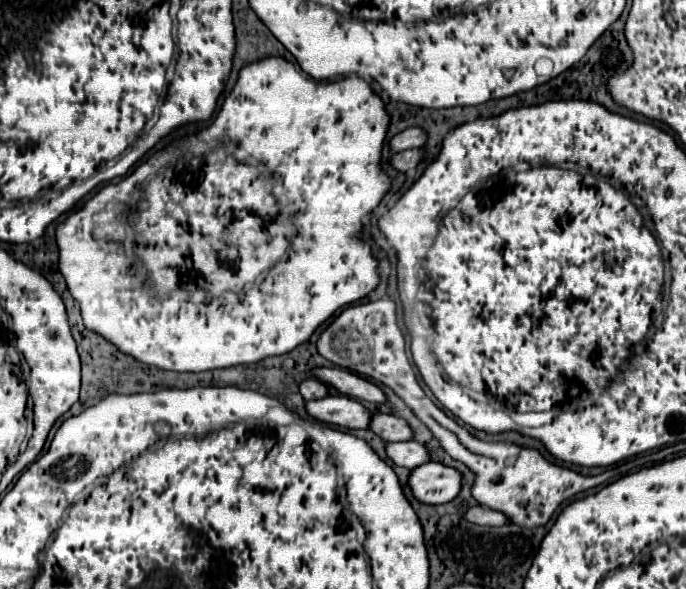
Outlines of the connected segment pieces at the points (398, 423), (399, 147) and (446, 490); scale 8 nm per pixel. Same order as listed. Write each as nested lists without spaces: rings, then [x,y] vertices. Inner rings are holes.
[[[374,414],[374,424],[370,430],[386,442],[406,442],[414,438],[414,430],[408,426],[408,422],[390,414]]]
[[[406,128],[404,132],[396,134],[390,140],[390,146],[394,152],[402,152],[408,148],[420,148],[426,144],[426,140],[428,140],[428,134],[422,128]]]
[[[440,462],[422,464],[422,468],[412,470],[410,488],[420,502],[446,504],[460,494],[462,474]]]

